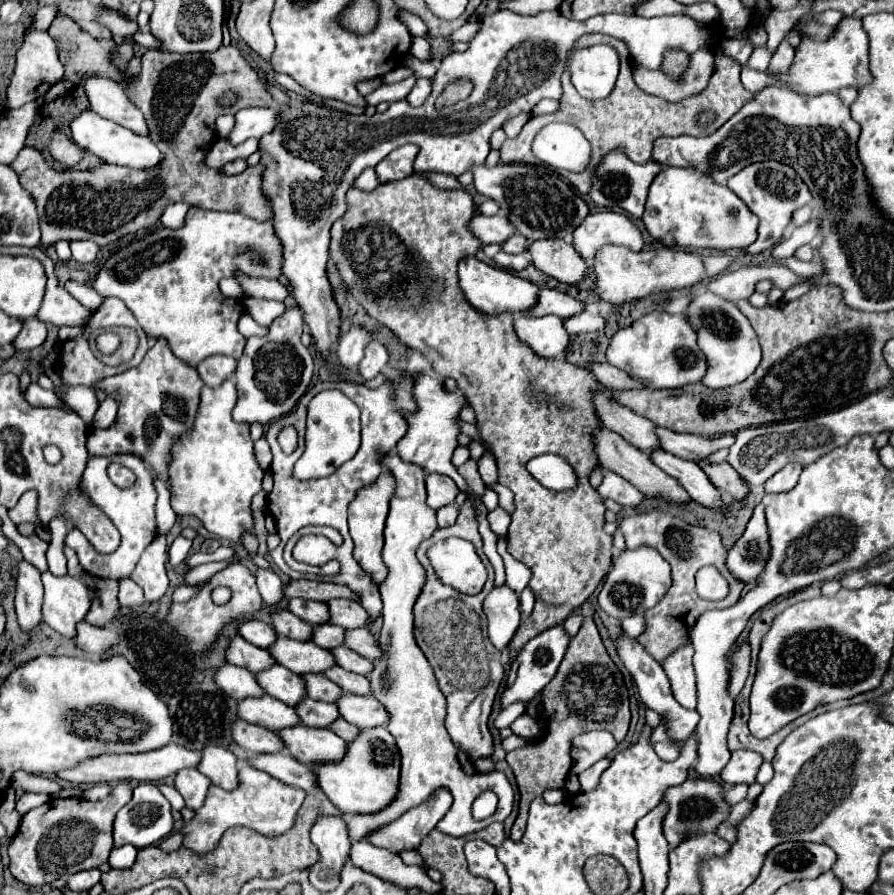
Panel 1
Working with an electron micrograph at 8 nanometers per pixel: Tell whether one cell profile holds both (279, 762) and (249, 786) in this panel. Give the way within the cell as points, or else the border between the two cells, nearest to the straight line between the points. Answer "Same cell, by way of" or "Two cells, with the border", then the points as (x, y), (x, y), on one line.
Two cells, with the border (248, 763), (252, 767), (265, 771), (268, 775), (279, 779), (282, 783), (287, 783), (307, 792)

